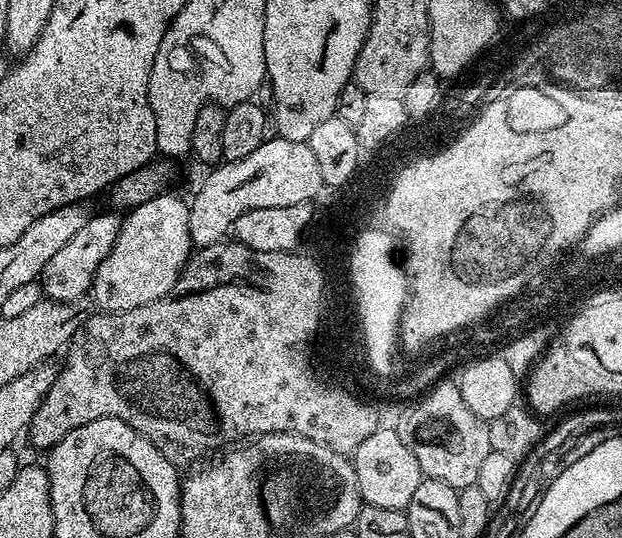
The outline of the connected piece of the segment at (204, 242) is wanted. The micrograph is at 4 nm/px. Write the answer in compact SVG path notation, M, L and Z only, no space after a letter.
M268 137L248 157L223 161L198 187L194 200L189 200L188 233L195 248L221 243L231 234L238 218L252 209L276 209L314 201L324 184L320 165L309 142Z

